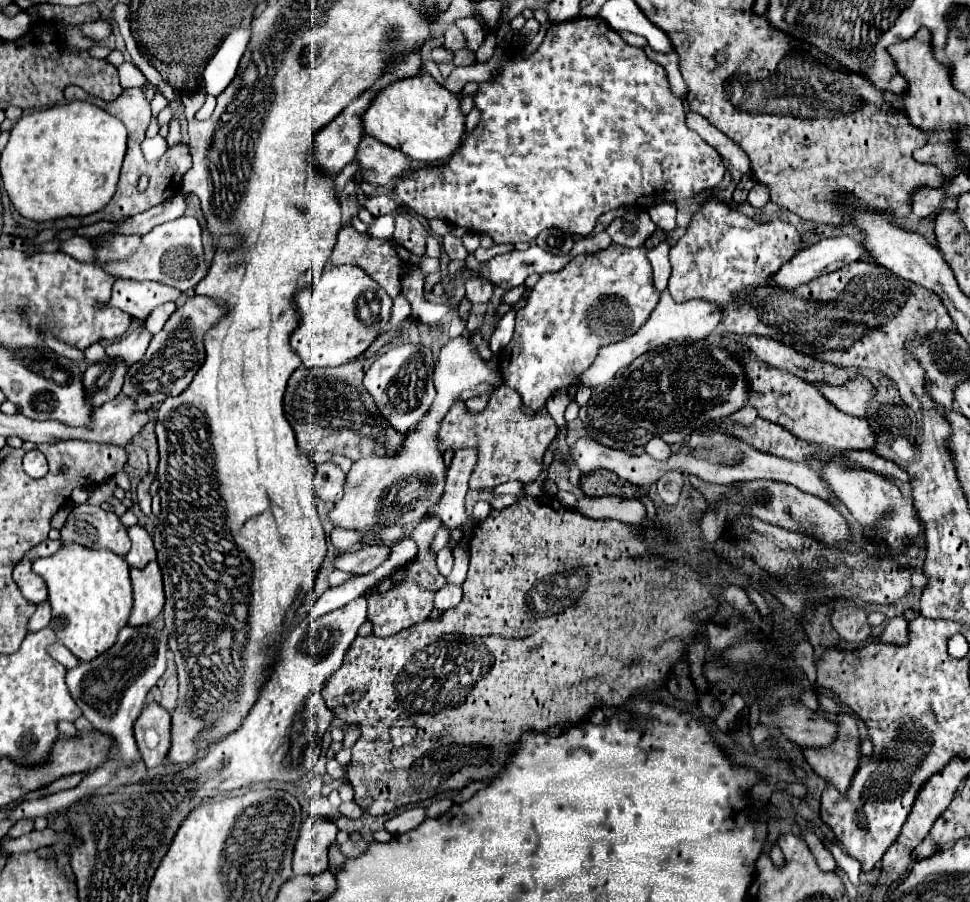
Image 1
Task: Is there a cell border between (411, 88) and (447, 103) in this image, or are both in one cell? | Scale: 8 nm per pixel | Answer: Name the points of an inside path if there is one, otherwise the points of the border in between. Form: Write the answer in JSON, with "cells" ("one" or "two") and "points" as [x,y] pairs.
{"cells":"one","points":[[438,105],[445,99]]}

